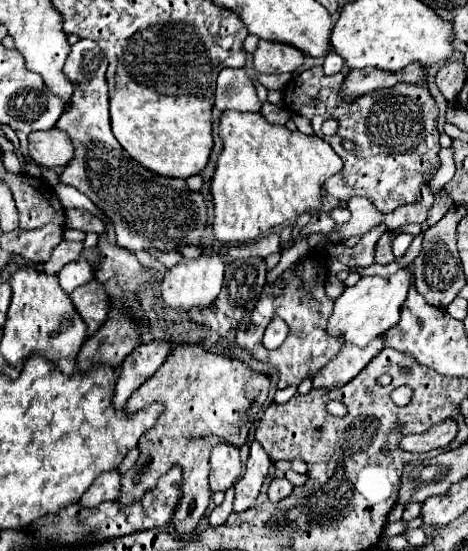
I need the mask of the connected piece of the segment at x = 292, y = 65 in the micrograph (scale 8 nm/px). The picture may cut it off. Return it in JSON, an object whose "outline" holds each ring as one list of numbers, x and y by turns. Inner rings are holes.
{"outline":[[260,39,254,53,254,69,258,73,294,73,304,63,304,53,286,43]]}

